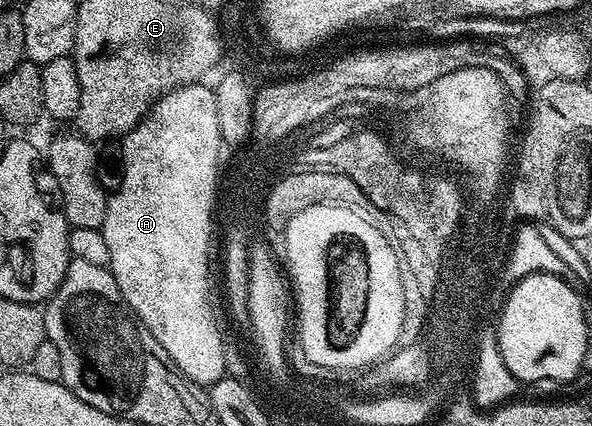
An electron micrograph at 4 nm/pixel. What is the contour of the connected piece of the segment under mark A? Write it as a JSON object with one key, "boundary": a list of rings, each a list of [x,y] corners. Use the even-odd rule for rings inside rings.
{"boundary":[[[205,82],[196,84],[185,84],[182,88],[173,88],[165,93],[152,108],[149,115],[142,118],[138,124],[126,132],[121,144],[121,185],[117,188],[117,193],[108,197],[105,206],[105,220],[101,223],[100,229],[103,238],[107,238],[107,251],[111,254],[109,259],[109,271],[112,272],[123,298],[129,304],[134,316],[151,330],[155,342],[163,346],[168,363],[176,371],[185,376],[192,384],[208,386],[219,382],[222,376],[226,375],[223,342],[220,332],[213,317],[214,308],[210,300],[210,290],[208,288],[207,269],[203,266],[203,242],[209,237],[209,190],[211,185],[211,169],[213,169],[214,159],[223,148],[223,141],[219,134],[219,113],[215,111],[215,91],[209,88]]]}

